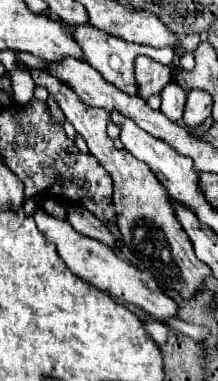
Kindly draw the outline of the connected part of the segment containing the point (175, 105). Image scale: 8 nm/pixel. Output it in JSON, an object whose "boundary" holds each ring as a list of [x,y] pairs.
{"boundary":[[[167,83],[161,91],[161,113],[171,119],[171,121],[181,121],[183,115],[183,107],[185,107],[185,99],[187,99],[187,91],[183,87],[179,87],[177,83]]]}

